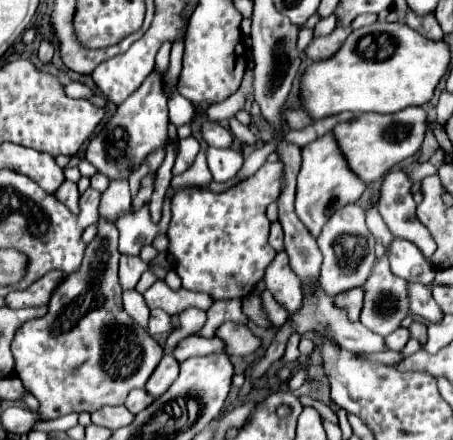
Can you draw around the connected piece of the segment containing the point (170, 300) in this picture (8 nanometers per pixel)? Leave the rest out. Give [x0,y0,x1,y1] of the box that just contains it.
[143,280,212,314]

